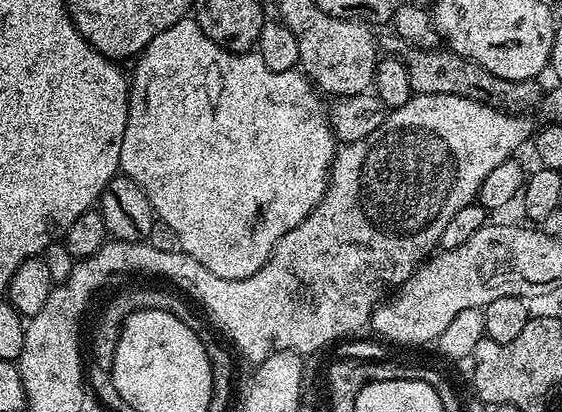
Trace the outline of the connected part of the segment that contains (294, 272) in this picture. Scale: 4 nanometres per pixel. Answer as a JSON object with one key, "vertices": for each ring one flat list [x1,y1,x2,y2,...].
{"vertices":[[415,94,410,100,404,104,403,108,389,111,385,121,380,124,380,128,376,128,376,132,371,134,369,138,360,140,359,142,347,142,337,151,334,157,332,173,330,175,330,184,326,187,326,195,318,201,318,205,309,211,310,214,301,219,298,227,292,228,285,235,277,239,274,254,267,257,266,262,261,266,255,274,240,280,228,280,216,276,212,272,208,272,208,268,204,268,204,264,199,262,190,262,190,282,185,286,189,293,194,293,198,297,200,305,206,309,206,314,219,326,217,329,221,331,228,341,232,344,238,342,243,346,243,350,250,354,250,357,260,358,266,354,268,350,276,350,280,346,302,347,306,350,309,347,316,347,319,343,324,342,324,330,330,330,328,326,334,322,338,326,338,330,344,328,353,329,358,327,358,323,362,323,362,319,370,312,370,307,374,306,375,299,382,295,387,287,395,287,396,285,404,285,414,271,418,269,428,256,435,253,438,241,446,234,446,229,454,222,454,217,465,208,469,202,473,203,478,196,478,188,482,180,487,174,492,172,497,165,507,161,513,157,520,146,524,145,527,140,533,137,536,126,533,126,527,115,503,112,498,108,494,108,488,104,474,101,460,95,454,94]]}

